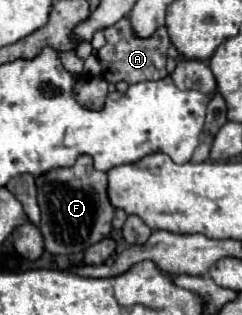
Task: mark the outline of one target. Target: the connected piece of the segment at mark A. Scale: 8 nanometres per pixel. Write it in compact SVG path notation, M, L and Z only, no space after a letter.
M123 17L113 27L107 27L103 33L105 33L107 45L103 49L99 49L97 55L99 55L101 67L103 67L103 77L109 83L127 81L129 85L133 85L133 83L141 83L141 81L149 81L149 79L163 79L167 75L165 61L167 61L167 49L171 45L171 41L169 41L165 27L157 29L157 33L147 39L139 39L133 35L129 19Z

